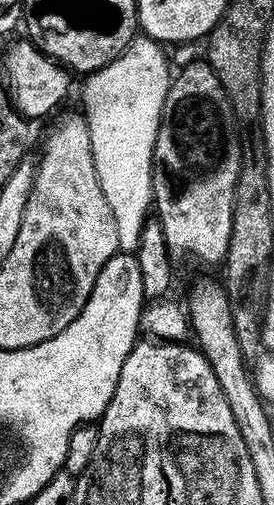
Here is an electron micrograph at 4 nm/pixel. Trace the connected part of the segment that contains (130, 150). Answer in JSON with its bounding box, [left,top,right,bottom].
[82,34,170,253]

